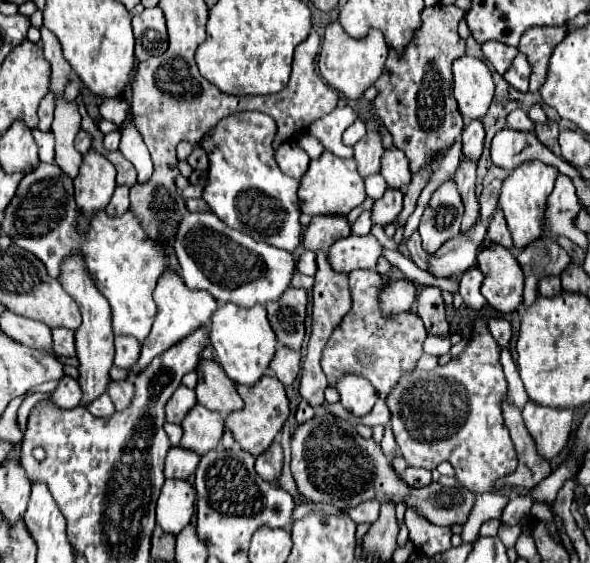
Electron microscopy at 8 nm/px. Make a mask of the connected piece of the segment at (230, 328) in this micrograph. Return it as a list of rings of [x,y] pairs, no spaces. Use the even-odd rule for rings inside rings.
[[[228,302],[214,310],[210,326],[212,326],[212,346],[228,378],[236,384],[254,386],[270,368],[270,362],[276,354],[276,336],[268,324],[266,308],[264,306],[240,308]]]

